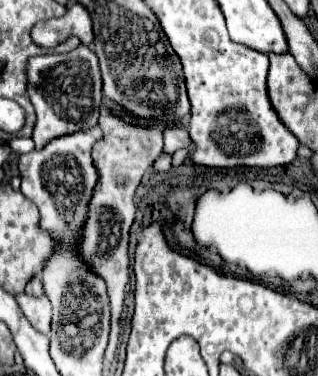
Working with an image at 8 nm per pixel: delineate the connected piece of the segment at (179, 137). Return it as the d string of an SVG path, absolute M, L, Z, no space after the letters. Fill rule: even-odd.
M166 128L164 132L164 154L174 154L180 148L190 148L192 140L186 128Z

